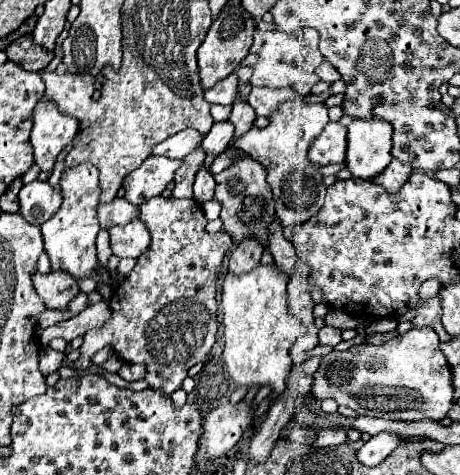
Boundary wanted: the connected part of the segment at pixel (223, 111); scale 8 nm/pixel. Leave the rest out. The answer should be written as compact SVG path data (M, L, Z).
M212 105L210 113L212 113L214 121L228 121L230 113L232 113L232 107L230 105Z

